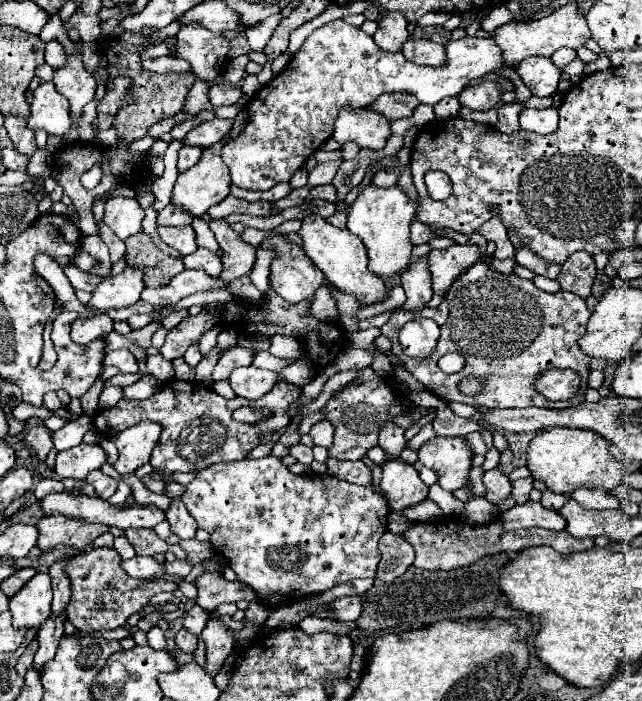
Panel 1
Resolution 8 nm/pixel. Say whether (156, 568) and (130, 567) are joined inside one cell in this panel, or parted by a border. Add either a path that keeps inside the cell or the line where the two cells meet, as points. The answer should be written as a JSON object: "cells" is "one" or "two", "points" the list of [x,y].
{"cells":"one","points":[[142,573]]}

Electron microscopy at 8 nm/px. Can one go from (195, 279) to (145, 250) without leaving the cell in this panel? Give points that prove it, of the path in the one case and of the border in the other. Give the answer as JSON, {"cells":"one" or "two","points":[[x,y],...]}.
{"cells":"two","points":[[145,287],[154,289],[167,286],[174,276],[183,272],[186,268]]}

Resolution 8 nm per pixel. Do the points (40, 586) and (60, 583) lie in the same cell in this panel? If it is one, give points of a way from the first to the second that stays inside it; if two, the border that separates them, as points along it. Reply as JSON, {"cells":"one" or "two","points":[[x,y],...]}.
{"cells":"two","points":[[48,574],[50,575],[53,590],[53,600],[51,601],[51,615]]}

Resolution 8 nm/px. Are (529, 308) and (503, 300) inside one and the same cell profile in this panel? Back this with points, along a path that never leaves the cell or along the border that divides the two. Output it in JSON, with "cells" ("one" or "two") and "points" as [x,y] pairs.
{"cells":"one","points":[[517,302]]}

